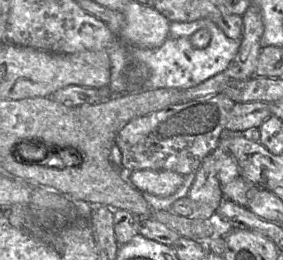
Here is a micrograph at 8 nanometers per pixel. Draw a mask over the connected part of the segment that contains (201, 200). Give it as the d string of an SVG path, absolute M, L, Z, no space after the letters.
M213 151L204 158L202 165L195 172L187 198L192 203L192 216L195 220L207 220L216 213L223 195L216 174Z

